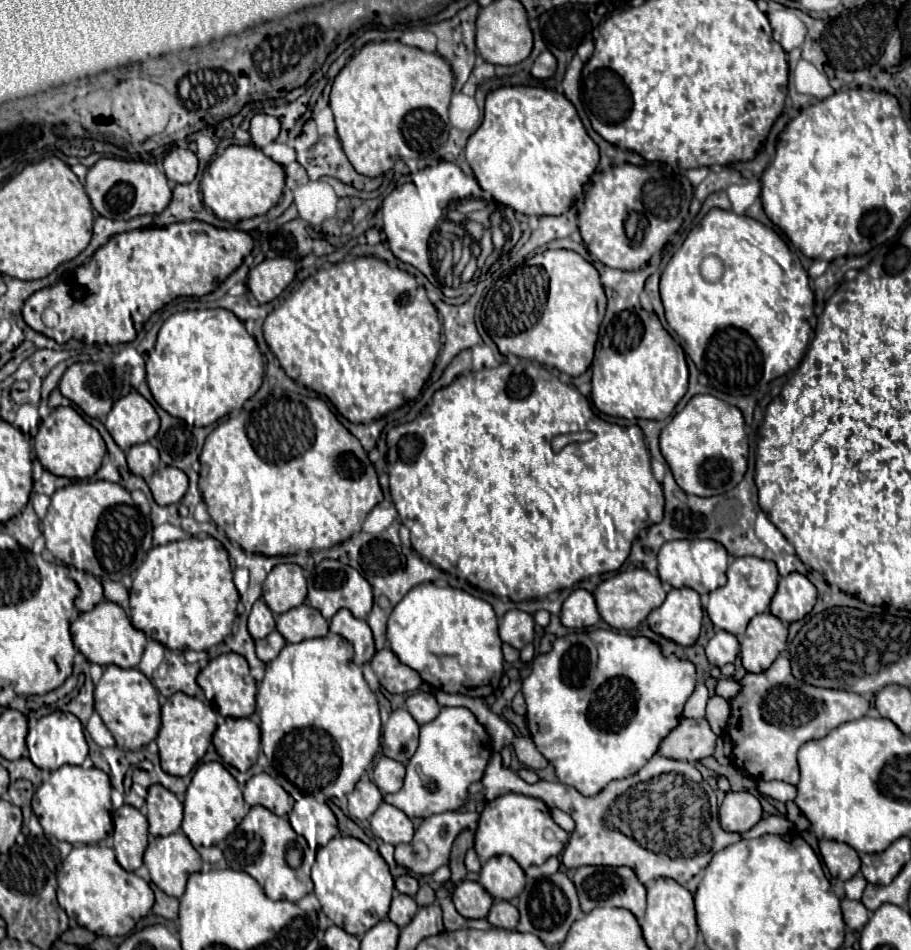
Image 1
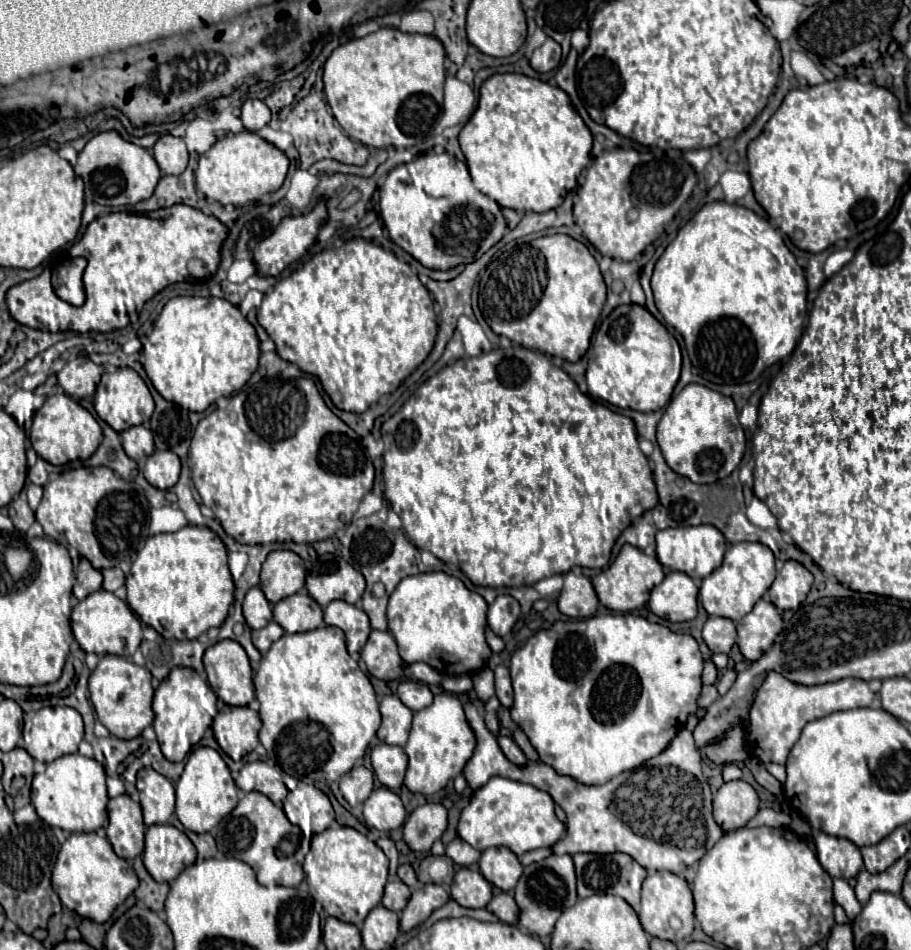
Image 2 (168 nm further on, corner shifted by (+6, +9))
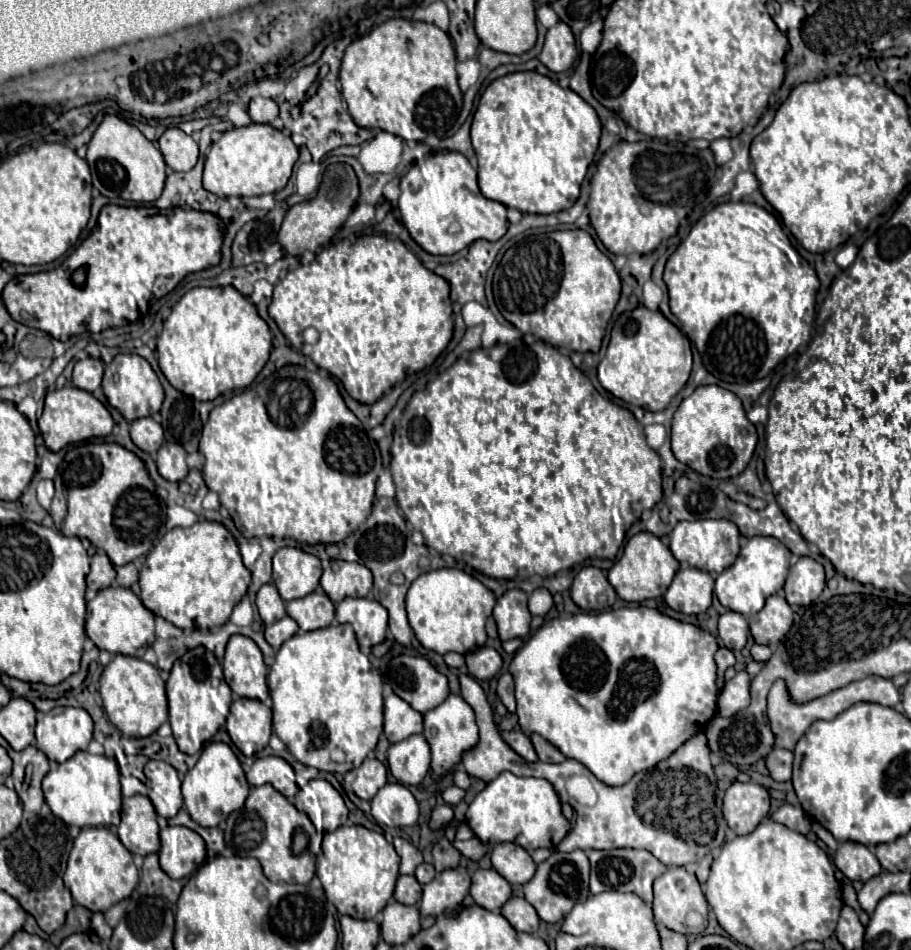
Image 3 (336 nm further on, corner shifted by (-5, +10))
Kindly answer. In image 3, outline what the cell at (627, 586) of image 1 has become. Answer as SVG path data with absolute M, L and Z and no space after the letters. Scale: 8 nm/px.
M638 532L626 542L622 558L608 572L608 580L622 600L642 602L648 598L662 596L670 586L672 578L676 576L678 568L680 568L680 562L674 558L670 548L658 536L650 532Z

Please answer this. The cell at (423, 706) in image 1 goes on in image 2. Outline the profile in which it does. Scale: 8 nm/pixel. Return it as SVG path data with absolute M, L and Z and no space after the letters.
M401 681L397 695L411 711L425 709L433 703L431 689L425 683L419 683L419 681Z

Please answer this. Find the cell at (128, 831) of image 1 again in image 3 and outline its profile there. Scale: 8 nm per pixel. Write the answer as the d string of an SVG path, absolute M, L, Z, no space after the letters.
M130 796L122 800L122 822L118 838L132 854L152 854L160 850L156 810L148 796Z

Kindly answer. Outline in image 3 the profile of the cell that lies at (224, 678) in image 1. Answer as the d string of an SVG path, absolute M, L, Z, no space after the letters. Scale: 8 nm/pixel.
M234 634L226 646L224 656L224 678L228 686L242 698L268 698L266 684L266 664L262 660L262 652L252 638L242 634Z

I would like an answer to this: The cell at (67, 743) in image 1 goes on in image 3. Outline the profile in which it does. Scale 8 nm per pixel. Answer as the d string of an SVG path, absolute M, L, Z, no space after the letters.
M56 708L44 714L36 724L38 748L48 760L64 762L92 740L92 718L82 708Z

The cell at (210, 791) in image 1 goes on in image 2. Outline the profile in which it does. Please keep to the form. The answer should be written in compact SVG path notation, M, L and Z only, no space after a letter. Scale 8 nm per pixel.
M197 747L191 751L185 771L177 781L177 809L175 815L183 823L185 829L193 833L211 831L225 815L233 811L239 801L239 789L231 777L229 767L221 759L221 755L211 747Z

